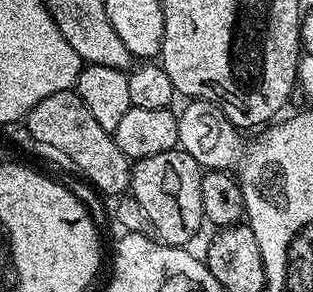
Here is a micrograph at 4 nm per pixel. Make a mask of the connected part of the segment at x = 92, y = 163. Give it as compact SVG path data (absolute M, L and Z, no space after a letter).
M74 90L50 94L50 98L42 98L42 102L38 102L38 106L34 106L28 111L26 125L34 142L42 142L42 144L57 149L63 159L67 162L69 160L98 191L105 192L106 195L112 196L111 198L119 197L129 191L132 182L133 161L129 160L126 154L122 154L122 150L118 150L112 133L102 130L102 126L98 126L98 121L91 116L90 110L86 110L82 98Z

